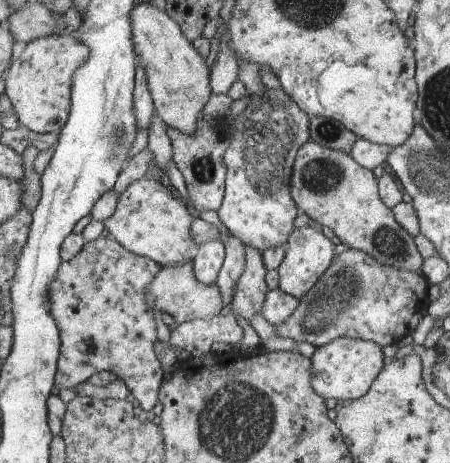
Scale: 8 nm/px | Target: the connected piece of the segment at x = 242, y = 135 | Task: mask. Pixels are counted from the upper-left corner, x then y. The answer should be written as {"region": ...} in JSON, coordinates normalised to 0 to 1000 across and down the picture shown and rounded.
{"region":[[[551,181],[551,203],[538,210],[538,244],[527,270],[531,289],[500,333],[507,365],[496,443],[482,454],[489,475],[551,533],[569,533],[582,544],[604,533],[633,531],[658,497],[653,475],[669,454],[649,419],[649,378],[656,341],[667,320],[693,302],[693,253],[676,242],[636,199],[629,181]]]}

